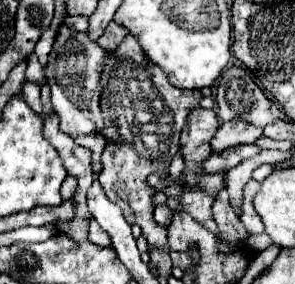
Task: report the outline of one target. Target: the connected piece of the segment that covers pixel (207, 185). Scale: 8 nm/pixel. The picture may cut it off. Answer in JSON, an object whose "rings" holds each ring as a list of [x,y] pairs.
{"rings":[[[193,110],[183,126],[181,132],[181,156],[185,160],[185,186],[199,186],[203,192],[217,196],[217,192],[223,188],[225,175],[227,171],[219,172],[219,174],[205,174],[203,172],[203,162],[213,154],[211,148],[211,138],[215,136],[219,128],[217,116],[213,110]]]}

